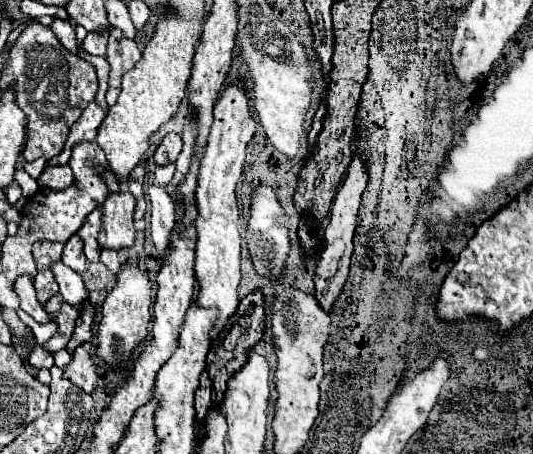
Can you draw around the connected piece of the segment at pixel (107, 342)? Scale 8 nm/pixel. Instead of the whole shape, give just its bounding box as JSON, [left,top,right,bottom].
[96,260,152,368]

